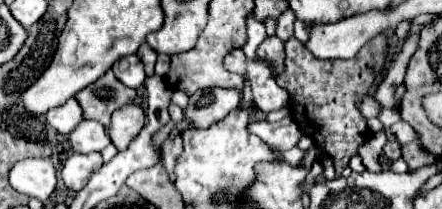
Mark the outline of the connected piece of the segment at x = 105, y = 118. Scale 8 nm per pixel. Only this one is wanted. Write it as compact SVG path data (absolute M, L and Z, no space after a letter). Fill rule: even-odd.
M112 71L88 85L84 91L76 93L76 101L84 111L84 119L98 121L104 127L108 127L112 113L122 107L122 97L136 97L136 91L122 85Z

